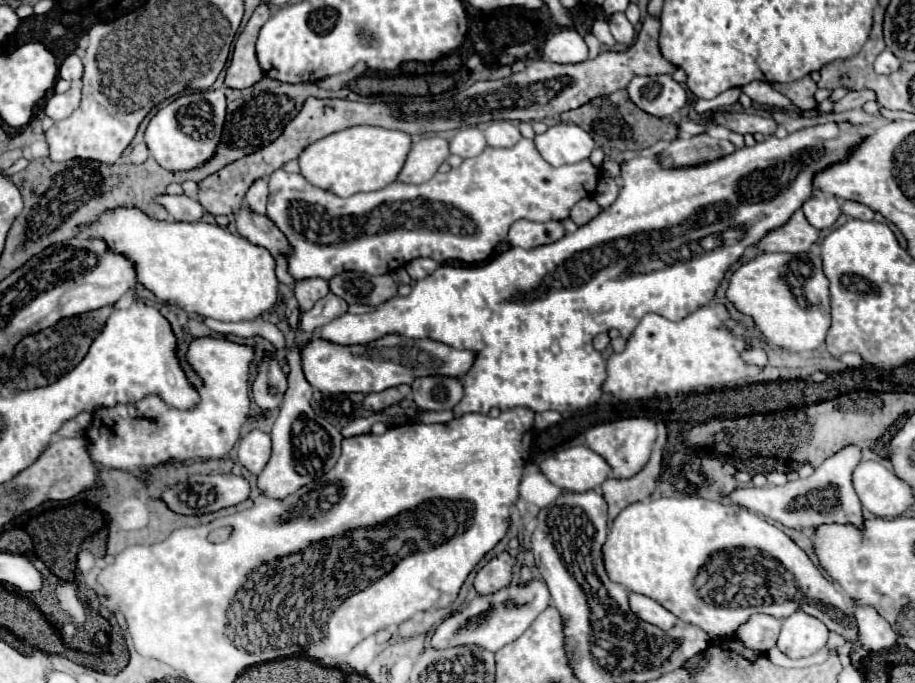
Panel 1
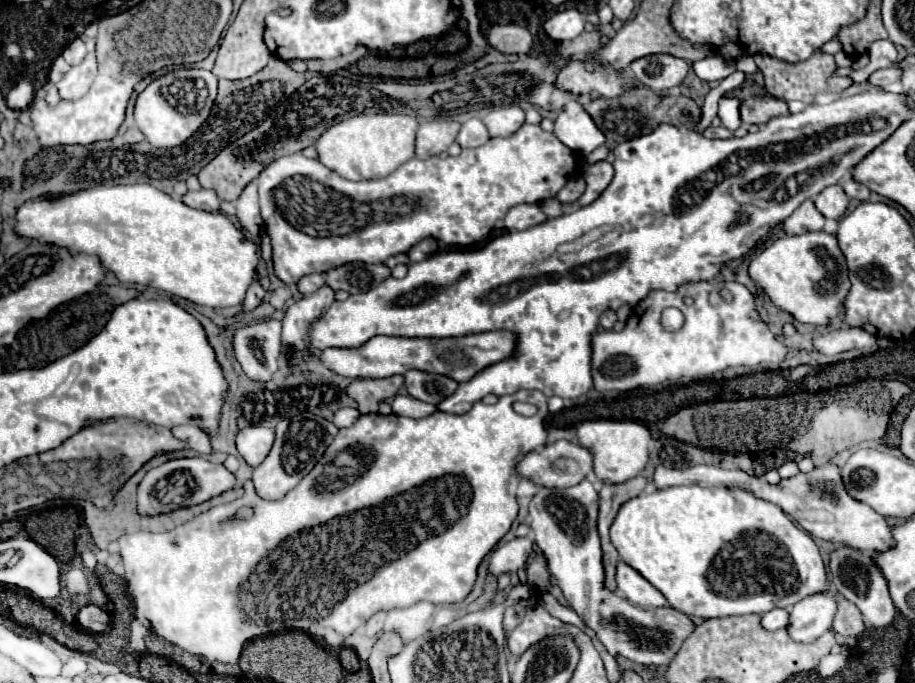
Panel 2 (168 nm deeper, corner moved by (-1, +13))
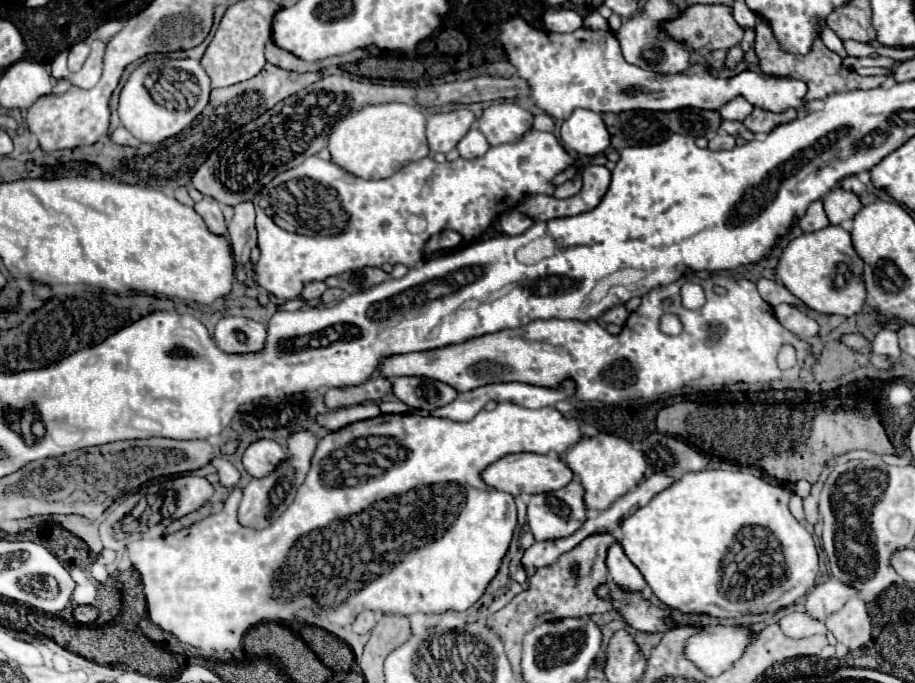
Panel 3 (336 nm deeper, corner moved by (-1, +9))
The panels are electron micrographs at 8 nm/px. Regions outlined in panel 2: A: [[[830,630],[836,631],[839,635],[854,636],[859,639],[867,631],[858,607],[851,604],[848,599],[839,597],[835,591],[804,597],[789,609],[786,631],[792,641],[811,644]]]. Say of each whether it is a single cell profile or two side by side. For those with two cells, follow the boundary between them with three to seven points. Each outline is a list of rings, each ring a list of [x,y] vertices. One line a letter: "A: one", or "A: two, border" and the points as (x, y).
A: two, border (839, 597), (831, 623), (832, 629)

